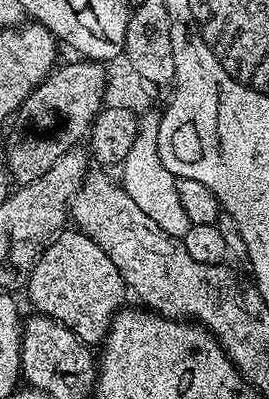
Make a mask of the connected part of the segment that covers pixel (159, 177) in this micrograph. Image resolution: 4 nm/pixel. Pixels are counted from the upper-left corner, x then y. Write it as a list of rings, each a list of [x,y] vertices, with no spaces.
[[[156,111],[140,113],[135,142],[131,142],[131,150],[128,151],[127,158],[119,165],[119,172],[121,172],[119,183],[127,190],[127,194],[131,194],[131,198],[139,206],[139,210],[147,214],[147,218],[155,218],[155,222],[159,222],[159,226],[163,226],[167,234],[183,238],[187,234],[190,223],[182,203],[179,202],[178,177],[173,176],[171,170],[167,170],[167,166],[163,166],[159,158],[157,139],[160,121],[160,115]]]

